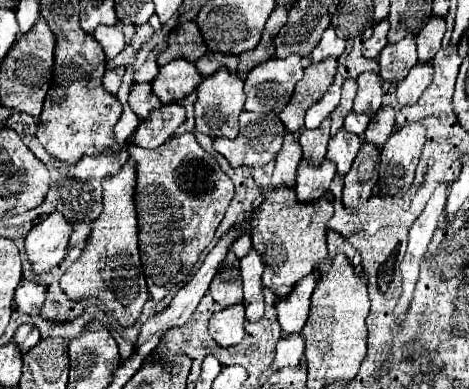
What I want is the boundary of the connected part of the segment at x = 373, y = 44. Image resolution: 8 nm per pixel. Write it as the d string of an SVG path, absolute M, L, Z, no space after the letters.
M382 19L382 21L374 27L372 37L366 39L366 41L362 43L362 53L364 53L364 57L368 57L368 59L376 59L376 57L380 55L380 51L382 51L384 45L388 43L388 41L386 41L388 27L390 27L388 19Z

